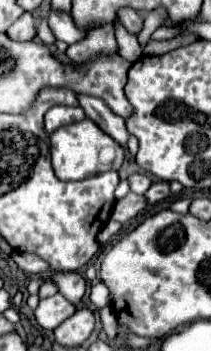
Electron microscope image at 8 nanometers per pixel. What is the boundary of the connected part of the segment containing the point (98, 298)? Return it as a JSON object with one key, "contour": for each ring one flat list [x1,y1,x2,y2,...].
{"contour":[[98,282,98,284,94,284,92,286,92,292,90,292,90,300,96,304,96,308,100,310,100,308,104,308,106,304,108,304,108,294,110,294,110,290,102,284,102,282]]}

